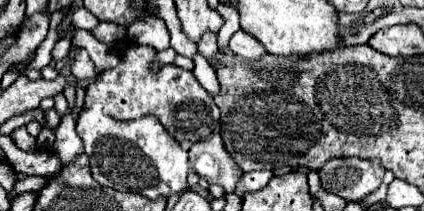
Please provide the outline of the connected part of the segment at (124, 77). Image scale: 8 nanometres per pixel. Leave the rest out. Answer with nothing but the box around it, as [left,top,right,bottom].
[85,44,243,194]

